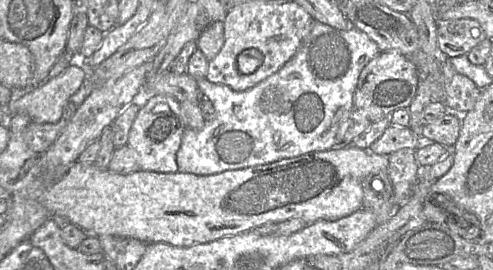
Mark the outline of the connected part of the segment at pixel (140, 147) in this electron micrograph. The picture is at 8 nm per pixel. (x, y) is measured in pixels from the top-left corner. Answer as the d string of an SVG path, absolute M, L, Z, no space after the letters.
M153 95L140 108L128 136L127 145L136 151L140 170L159 173L178 172L176 154L185 128L180 102L169 95Z

